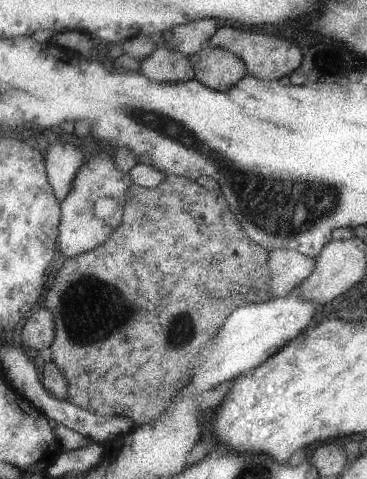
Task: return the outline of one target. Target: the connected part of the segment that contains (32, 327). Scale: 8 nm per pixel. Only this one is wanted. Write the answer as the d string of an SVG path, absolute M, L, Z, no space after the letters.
M44 305L33 312L27 319L21 333L23 346L43 350L50 348L56 337L56 320L54 311Z

